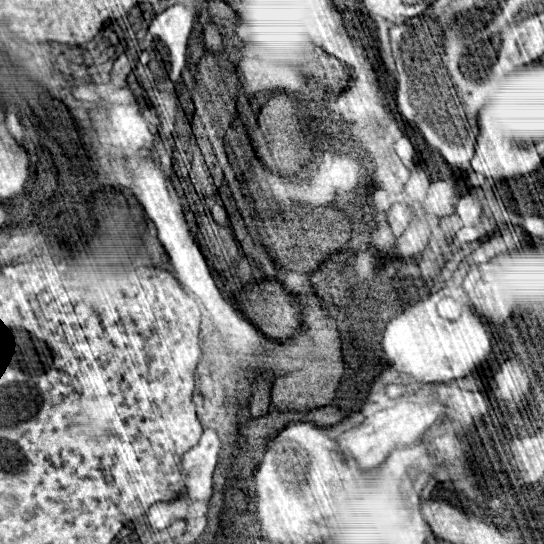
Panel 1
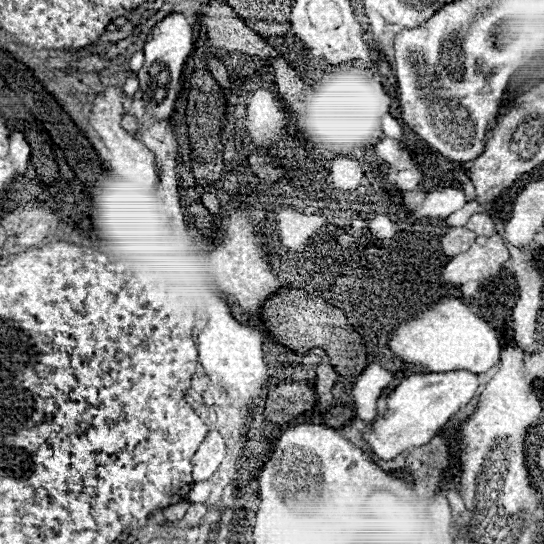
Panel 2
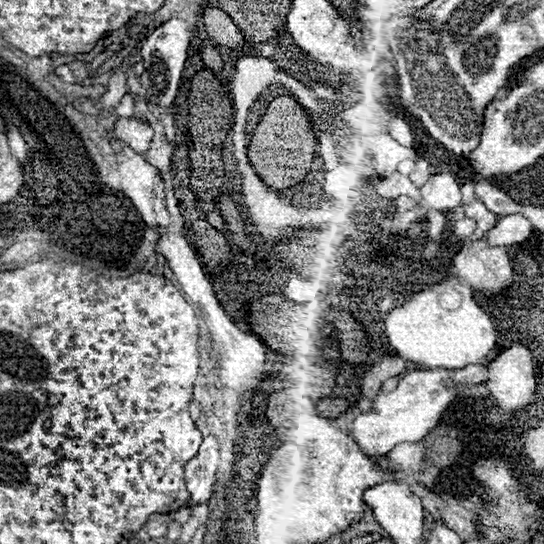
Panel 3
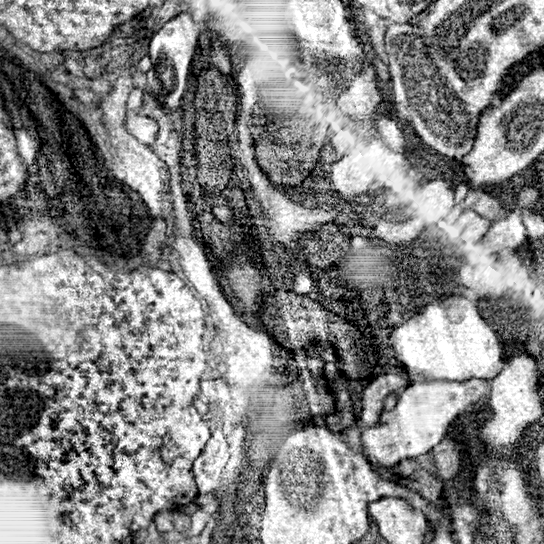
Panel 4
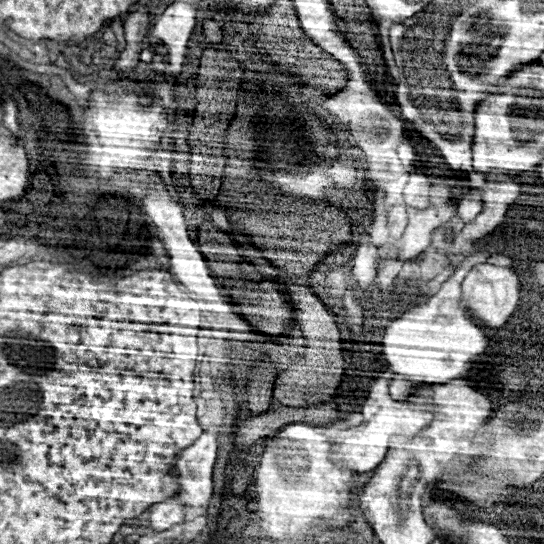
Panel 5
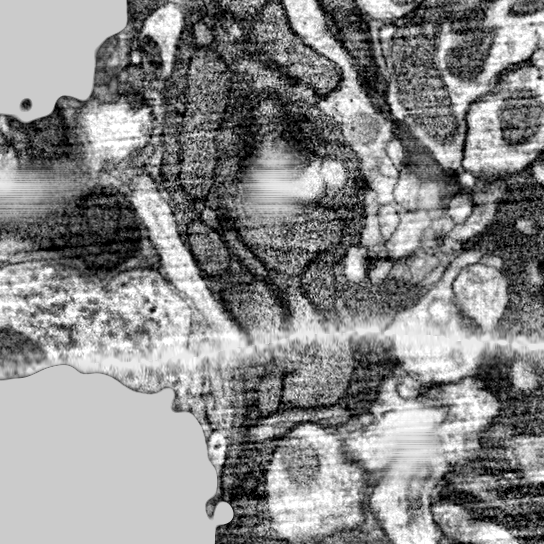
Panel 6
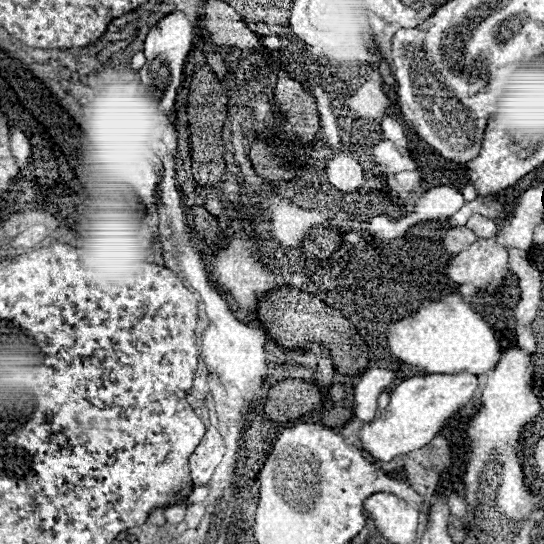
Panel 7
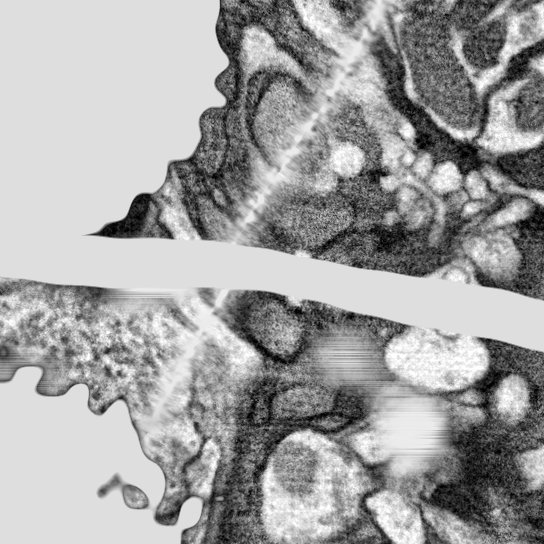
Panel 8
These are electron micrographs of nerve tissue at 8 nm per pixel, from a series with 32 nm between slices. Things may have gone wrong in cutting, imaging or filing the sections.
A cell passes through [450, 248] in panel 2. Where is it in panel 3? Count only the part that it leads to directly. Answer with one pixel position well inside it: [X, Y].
[463, 229]

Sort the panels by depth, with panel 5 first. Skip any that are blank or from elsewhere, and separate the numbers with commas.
5, 6, 1, 8, 3, 4, 7, 2

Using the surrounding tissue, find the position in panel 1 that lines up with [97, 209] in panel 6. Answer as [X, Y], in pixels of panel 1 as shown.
[107, 209]

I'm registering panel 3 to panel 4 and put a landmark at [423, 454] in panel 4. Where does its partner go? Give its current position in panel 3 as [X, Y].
[419, 439]

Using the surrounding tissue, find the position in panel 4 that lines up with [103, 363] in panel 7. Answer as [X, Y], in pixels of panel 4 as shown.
[109, 368]

